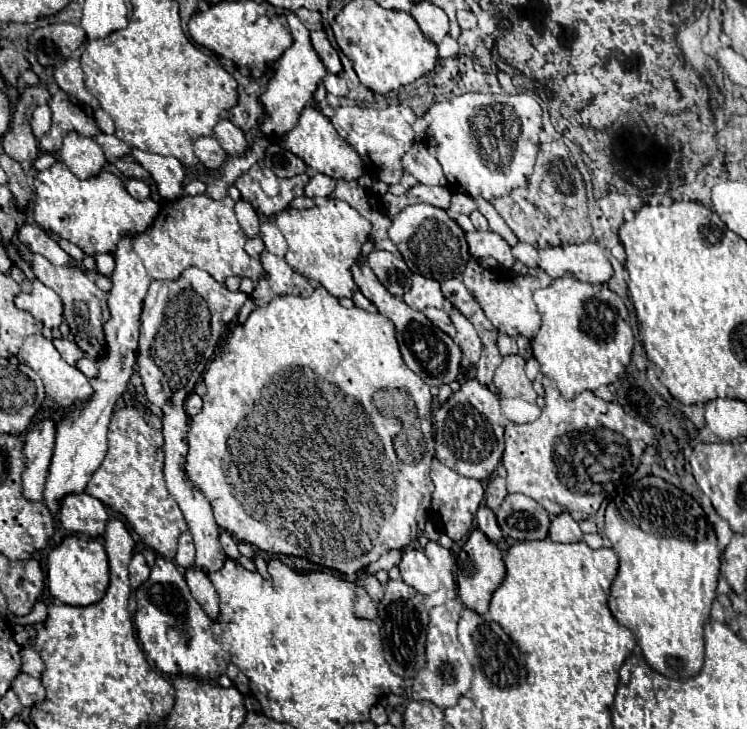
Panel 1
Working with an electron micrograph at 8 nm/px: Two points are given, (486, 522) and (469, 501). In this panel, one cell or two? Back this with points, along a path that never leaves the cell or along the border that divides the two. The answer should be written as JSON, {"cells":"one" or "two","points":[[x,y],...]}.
{"cells":"two","points":[[475,528],[475,517],[477,510],[480,508],[480,505],[484,503]]}

